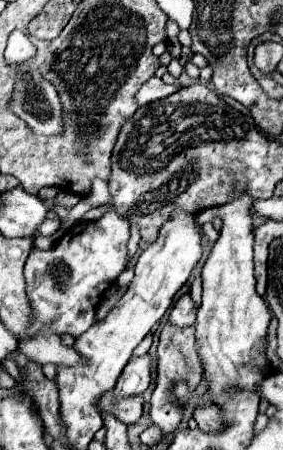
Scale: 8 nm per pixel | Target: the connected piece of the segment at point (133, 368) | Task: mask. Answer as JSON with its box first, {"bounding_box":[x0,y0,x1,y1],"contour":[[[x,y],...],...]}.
{"bounding_box":[115,355,151,397],"contour":[[[143,355],[137,359],[131,359],[127,367],[123,369],[121,377],[115,385],[115,397],[129,397],[139,395],[149,387],[151,381],[151,357]]]}

